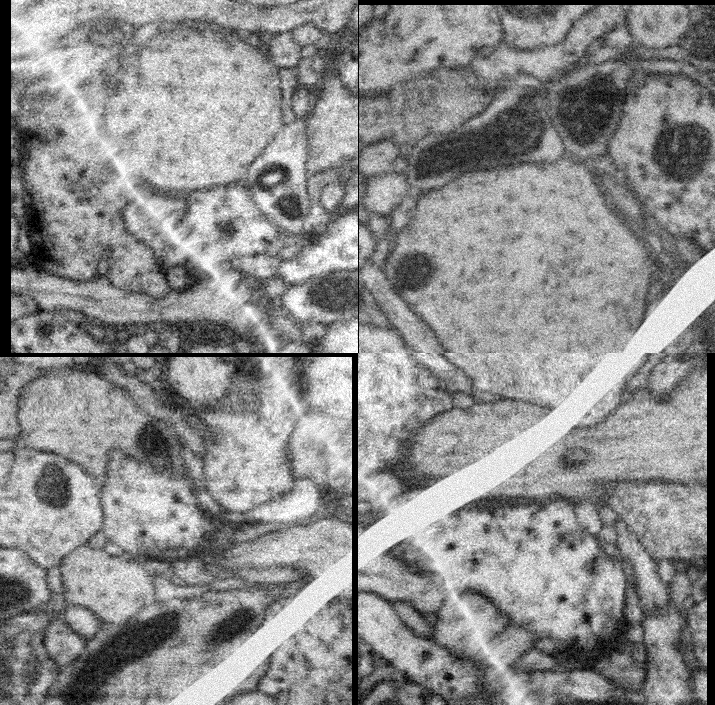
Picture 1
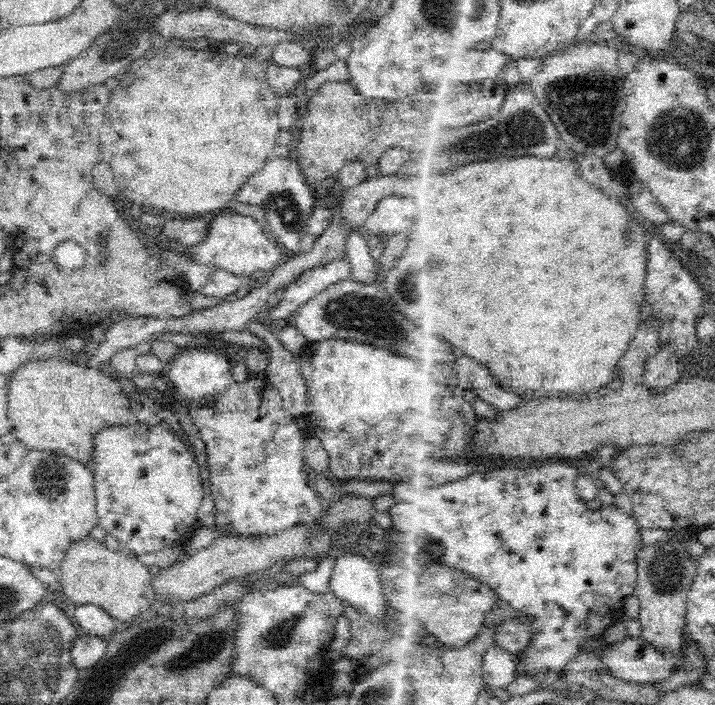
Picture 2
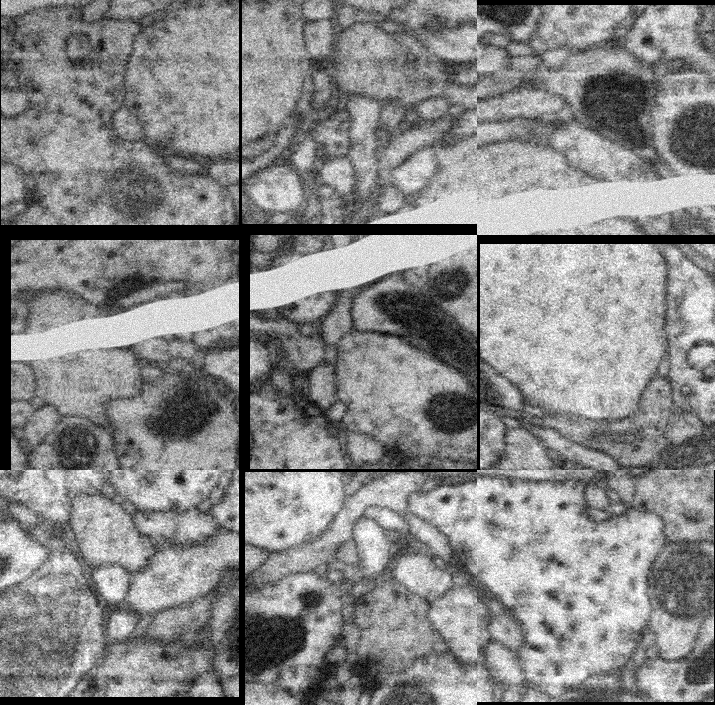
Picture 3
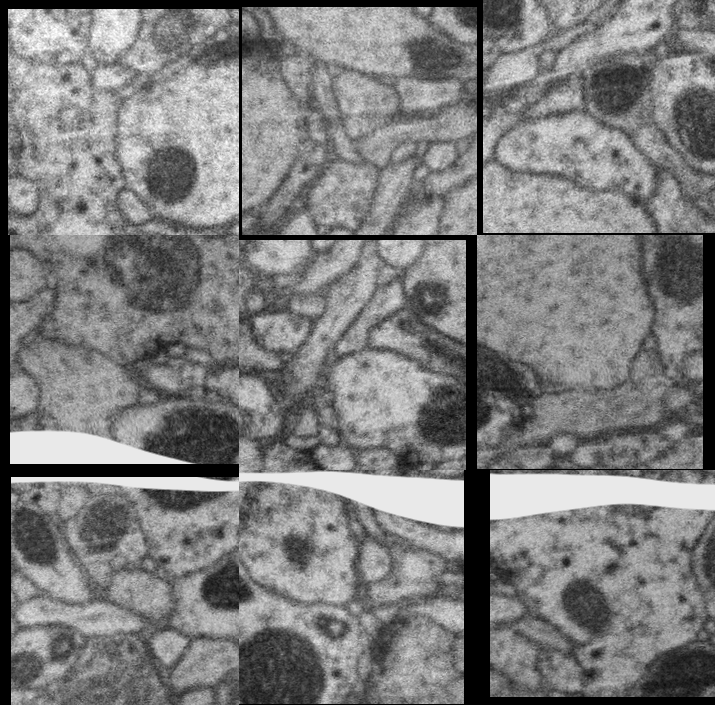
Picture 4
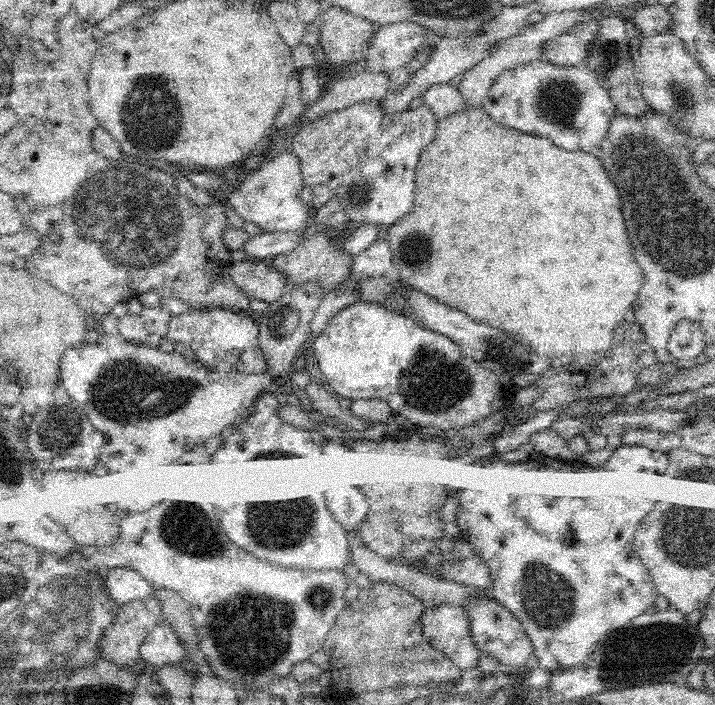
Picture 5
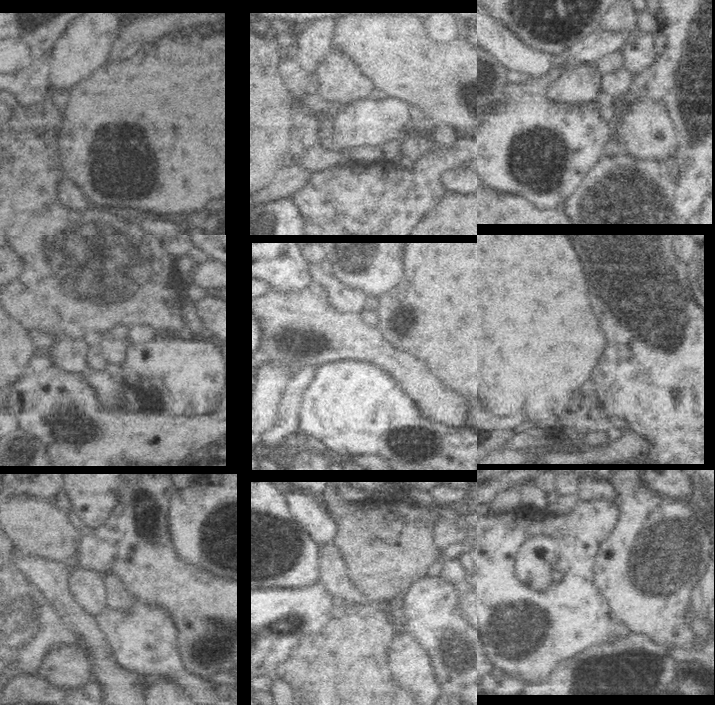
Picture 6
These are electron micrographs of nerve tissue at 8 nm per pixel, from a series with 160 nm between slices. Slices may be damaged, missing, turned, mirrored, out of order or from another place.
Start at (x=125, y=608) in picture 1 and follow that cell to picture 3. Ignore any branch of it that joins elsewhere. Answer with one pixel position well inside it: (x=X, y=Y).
(x=103, y=533)

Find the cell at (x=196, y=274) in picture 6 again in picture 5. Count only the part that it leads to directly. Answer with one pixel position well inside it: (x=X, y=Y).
(x=264, y=246)

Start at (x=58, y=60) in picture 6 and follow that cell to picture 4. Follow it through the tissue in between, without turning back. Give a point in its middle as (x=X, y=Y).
(x=118, y=18)

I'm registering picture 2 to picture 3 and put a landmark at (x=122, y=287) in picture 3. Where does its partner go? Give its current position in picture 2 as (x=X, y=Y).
(x=95, y=332)

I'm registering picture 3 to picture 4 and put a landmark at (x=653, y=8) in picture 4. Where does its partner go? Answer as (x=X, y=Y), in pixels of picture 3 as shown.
(x=669, y=23)

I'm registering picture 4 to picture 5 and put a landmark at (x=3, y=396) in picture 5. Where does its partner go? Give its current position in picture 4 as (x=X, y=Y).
(x=45, y=495)

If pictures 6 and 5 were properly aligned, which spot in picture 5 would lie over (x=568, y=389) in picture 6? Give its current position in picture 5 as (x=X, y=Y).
(x=608, y=326)

